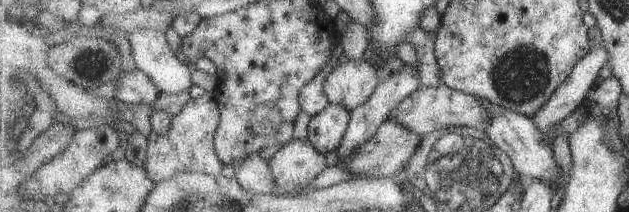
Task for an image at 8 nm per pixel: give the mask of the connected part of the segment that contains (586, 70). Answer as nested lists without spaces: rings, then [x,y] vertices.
[[[606,46],[595,47],[575,67],[569,79],[558,88],[550,102],[534,116],[543,132],[569,118],[577,109],[590,100],[591,94],[601,81],[599,74],[610,64],[611,55]]]

